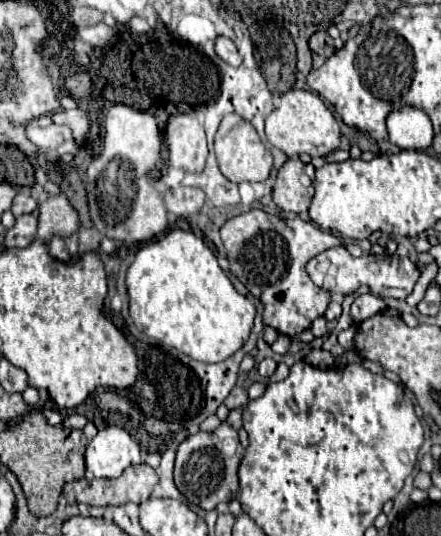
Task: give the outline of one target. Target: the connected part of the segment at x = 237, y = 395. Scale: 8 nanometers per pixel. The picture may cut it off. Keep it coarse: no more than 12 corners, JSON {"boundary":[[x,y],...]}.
{"boundary":[[235,385],[225,405],[237,409],[249,403],[247,391]]}

